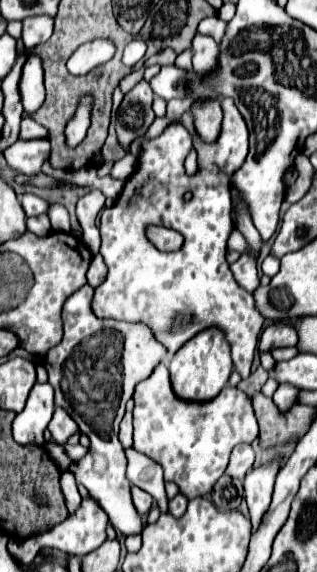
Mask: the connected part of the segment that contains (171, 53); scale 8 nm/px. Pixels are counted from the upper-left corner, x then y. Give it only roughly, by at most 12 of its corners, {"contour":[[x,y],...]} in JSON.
{"contour":[[165,48],[147,59],[143,69],[155,64],[171,66],[177,58],[175,50]]}

